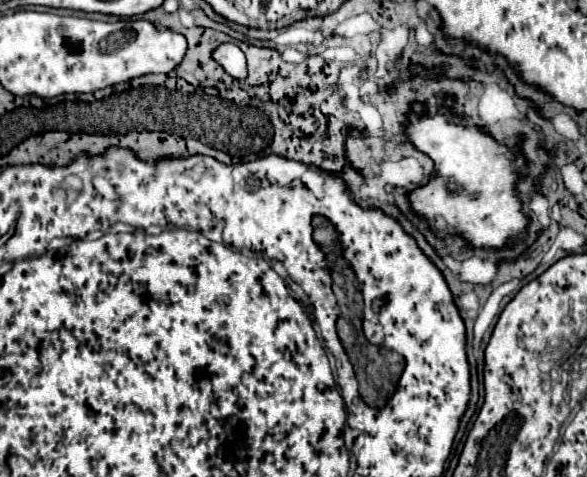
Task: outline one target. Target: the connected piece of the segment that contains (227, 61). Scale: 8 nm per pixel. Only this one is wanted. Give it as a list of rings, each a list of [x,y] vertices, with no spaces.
[[[221,44],[213,51],[212,57],[234,79],[246,79],[246,57],[236,44]]]

